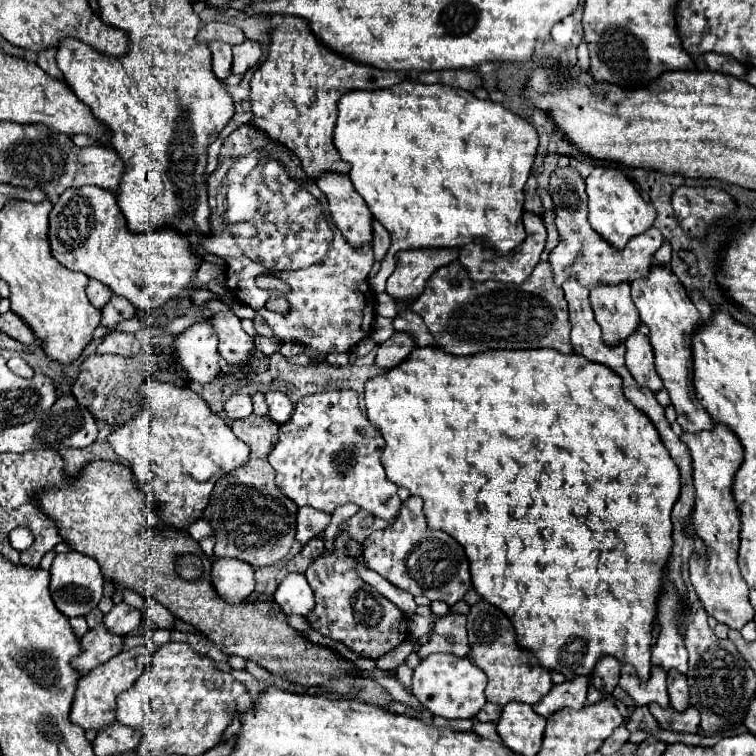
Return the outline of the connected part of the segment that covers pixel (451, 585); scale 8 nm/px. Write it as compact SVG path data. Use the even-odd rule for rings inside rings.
M409 497L403 501L401 511L393 525L383 531L373 531L363 541L363 561L365 565L385 577L395 587L409 591L411 595L425 595L427 599L441 599L453 605L463 599L465 591L471 587L469 561L463 547L443 531L431 531L425 523L421 497Z

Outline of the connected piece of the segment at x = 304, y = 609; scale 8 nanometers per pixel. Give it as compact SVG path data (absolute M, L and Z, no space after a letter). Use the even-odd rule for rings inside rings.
M289 573L279 583L273 599L287 615L307 615L315 605L313 591L303 573Z

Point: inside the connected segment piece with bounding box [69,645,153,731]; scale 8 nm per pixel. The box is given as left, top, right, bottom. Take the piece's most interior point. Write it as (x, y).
(93, 707)

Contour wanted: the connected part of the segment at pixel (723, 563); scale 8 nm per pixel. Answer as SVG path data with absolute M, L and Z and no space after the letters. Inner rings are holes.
M715 425L713 431L701 431L697 435L683 433L681 441L689 447L693 457L695 509L691 515L691 529L707 547L707 559L695 555L691 557L691 583L707 615L729 629L741 629L755 615L749 603L747 583L737 567L741 519L737 501L733 501L733 477L741 467L743 449L737 437L725 425Z

